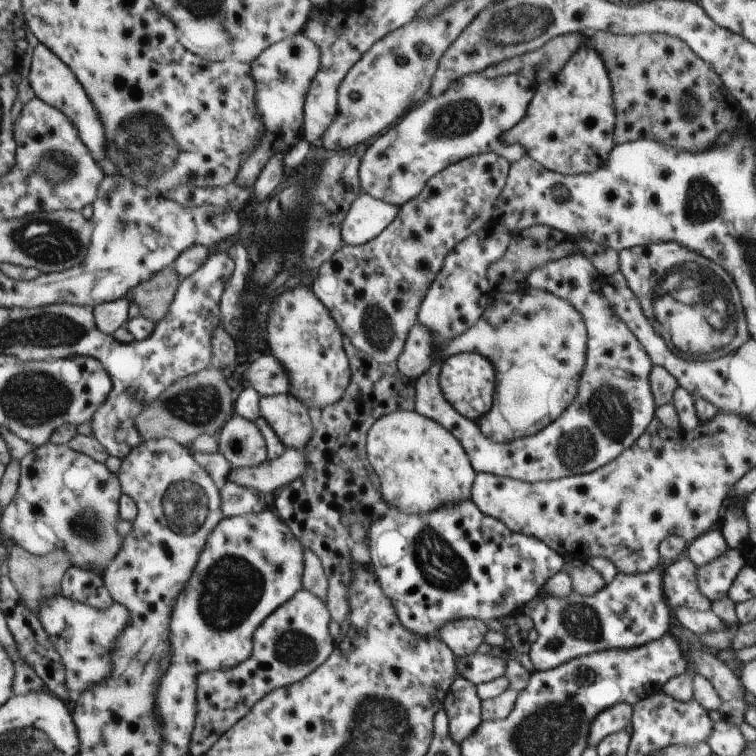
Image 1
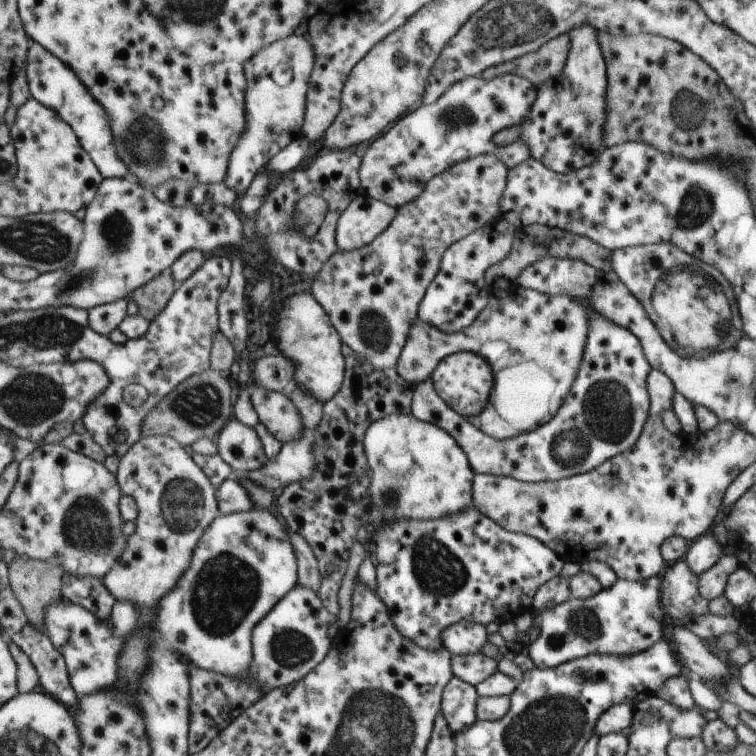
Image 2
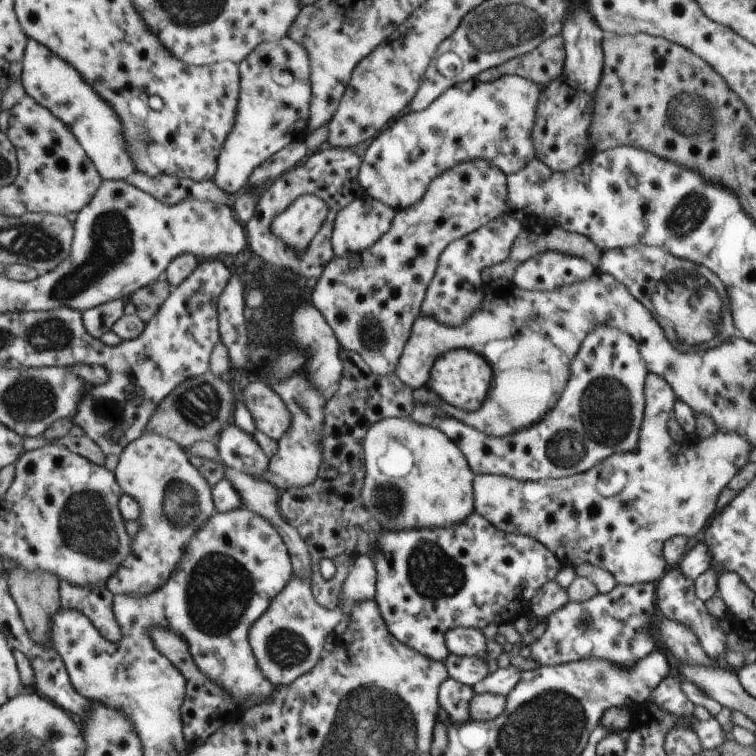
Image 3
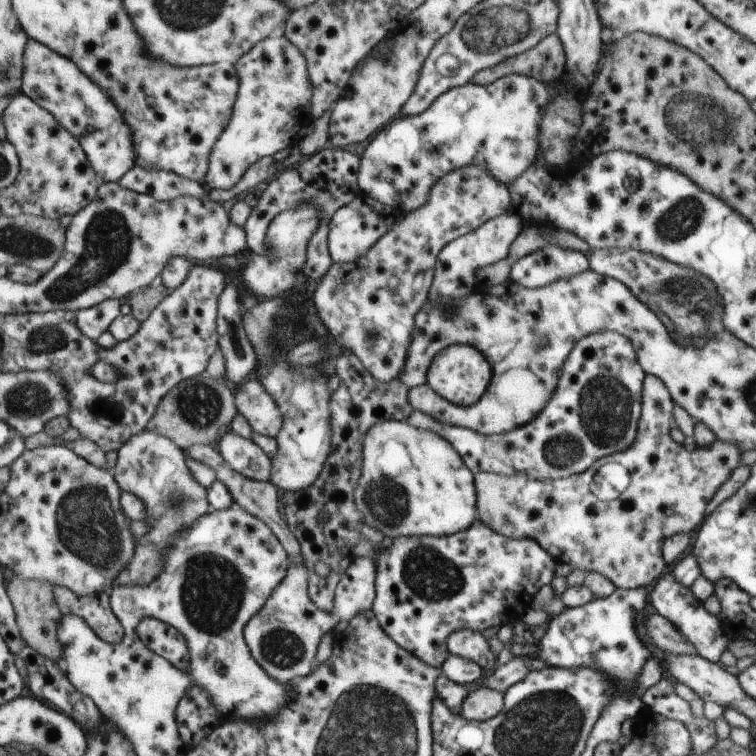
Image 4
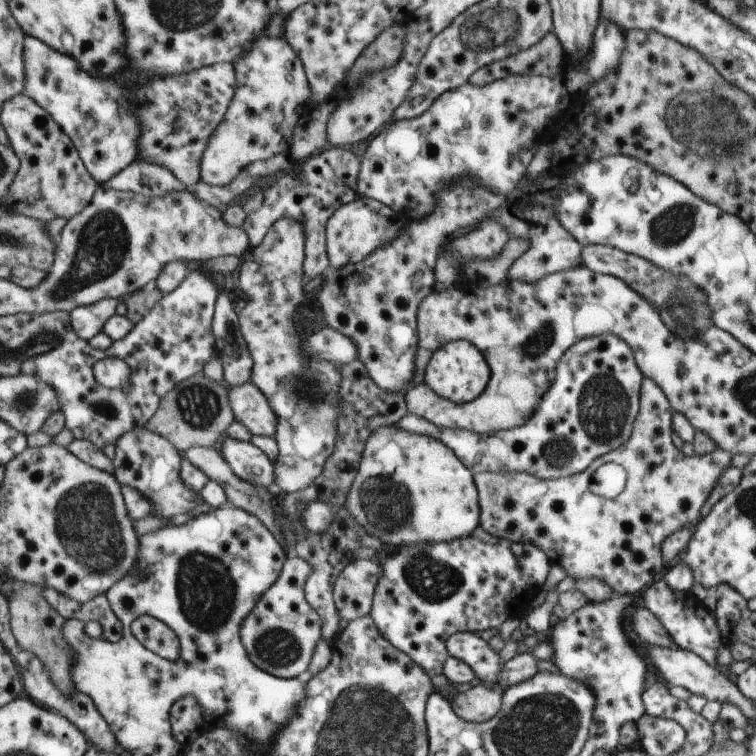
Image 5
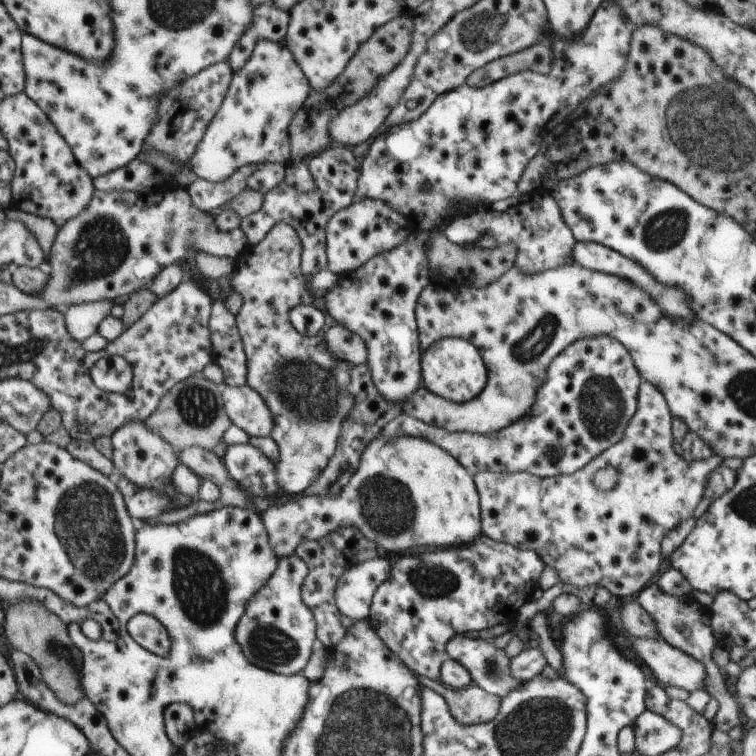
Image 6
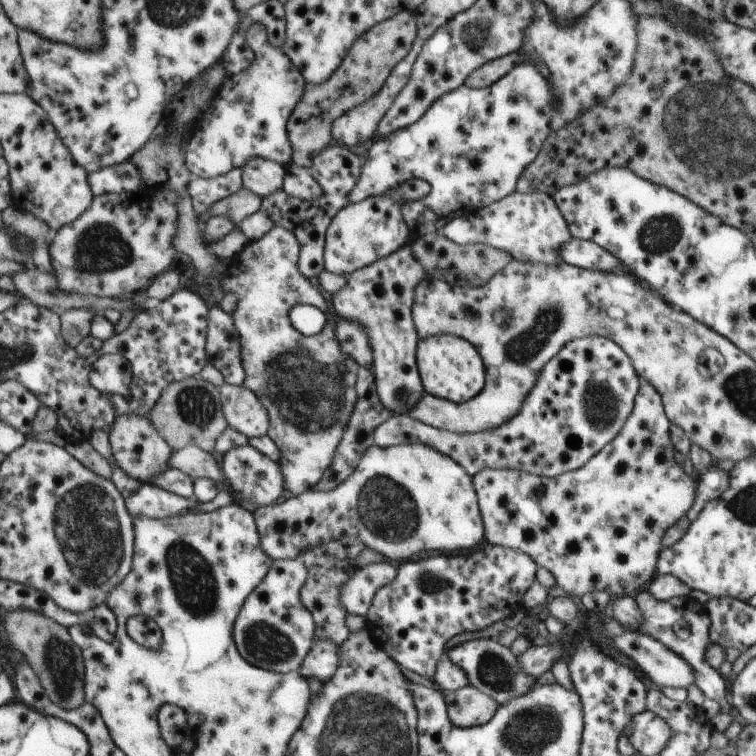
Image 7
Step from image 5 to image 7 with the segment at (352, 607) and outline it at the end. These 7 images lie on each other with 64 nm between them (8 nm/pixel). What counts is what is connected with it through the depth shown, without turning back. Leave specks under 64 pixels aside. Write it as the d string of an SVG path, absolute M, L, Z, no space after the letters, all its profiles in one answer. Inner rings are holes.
M381 560L357 568L351 578L339 588L339 606L348 614L365 616L369 604L379 586L389 584L395 578L396 564Z

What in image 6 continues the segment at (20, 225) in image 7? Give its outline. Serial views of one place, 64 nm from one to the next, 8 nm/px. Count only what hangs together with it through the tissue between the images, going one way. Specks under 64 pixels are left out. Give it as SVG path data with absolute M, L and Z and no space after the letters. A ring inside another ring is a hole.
M13 206L5 210L5 216L9 220L20 220L25 224L25 227L37 238L39 247L43 250L44 256L49 258L50 250L56 238L58 227L50 218L41 218L35 216L34 213L21 211Z

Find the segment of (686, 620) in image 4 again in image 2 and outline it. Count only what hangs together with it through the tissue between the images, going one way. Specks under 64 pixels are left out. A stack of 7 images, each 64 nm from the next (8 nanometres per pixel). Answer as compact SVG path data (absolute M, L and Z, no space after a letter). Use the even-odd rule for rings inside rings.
M684 559L673 562L660 577L659 602L669 618L678 622L685 616L708 612L707 601L699 596L697 576Z

